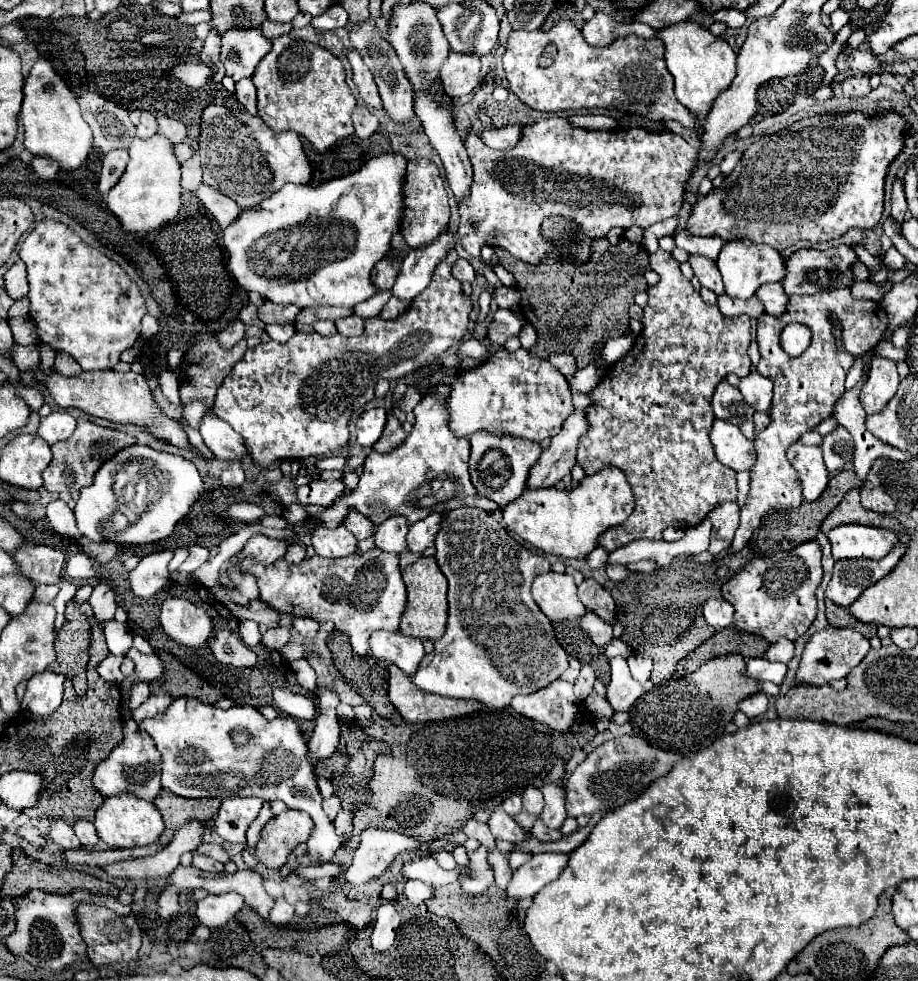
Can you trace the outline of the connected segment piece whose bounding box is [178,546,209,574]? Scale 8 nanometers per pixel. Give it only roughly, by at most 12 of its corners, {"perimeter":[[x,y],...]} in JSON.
{"perimeter":[[190,546],[190,556],[178,568],[182,574],[192,574],[209,559],[209,550]]}

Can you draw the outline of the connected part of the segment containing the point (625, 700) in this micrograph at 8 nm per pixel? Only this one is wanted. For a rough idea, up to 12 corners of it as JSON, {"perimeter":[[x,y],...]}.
{"perimeter":[[626,658],[610,660],[606,698],[616,712],[630,710],[642,686],[630,676]]}

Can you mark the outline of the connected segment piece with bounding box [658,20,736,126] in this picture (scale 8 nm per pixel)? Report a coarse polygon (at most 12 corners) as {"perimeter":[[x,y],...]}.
{"perimeter":[[696,22],[658,32],[674,94],[702,126],[736,52]]}

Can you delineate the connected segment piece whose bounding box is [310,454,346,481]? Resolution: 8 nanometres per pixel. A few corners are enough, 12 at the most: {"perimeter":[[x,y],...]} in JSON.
{"perimeter":[[337,455],[316,462],[316,468],[310,472],[312,481],[320,479],[324,470],[341,470],[345,458]]}

